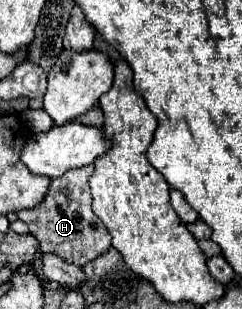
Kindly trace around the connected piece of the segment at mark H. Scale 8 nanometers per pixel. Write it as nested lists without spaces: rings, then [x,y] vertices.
[[[94,165],[66,171],[62,177],[52,181],[46,199],[38,207],[18,213],[18,217],[30,227],[30,233],[38,239],[42,253],[54,253],[66,263],[74,263],[78,267],[84,267],[110,249],[110,233],[106,233],[106,227],[92,211],[92,197],[88,187],[92,173]]]

